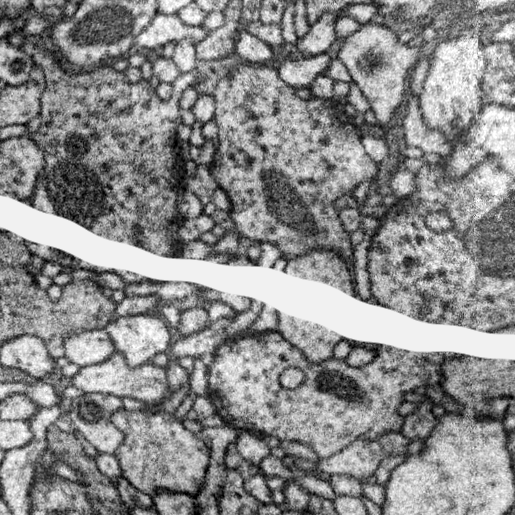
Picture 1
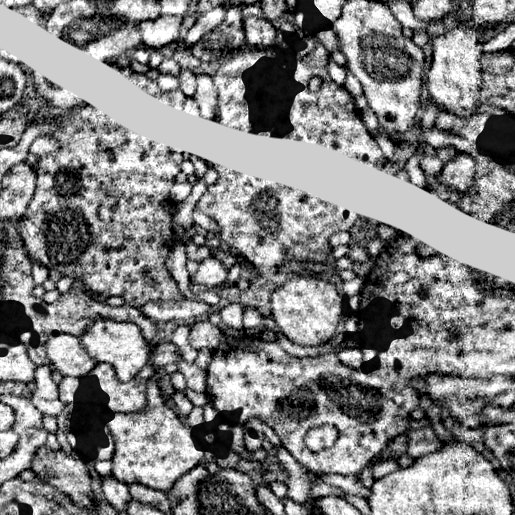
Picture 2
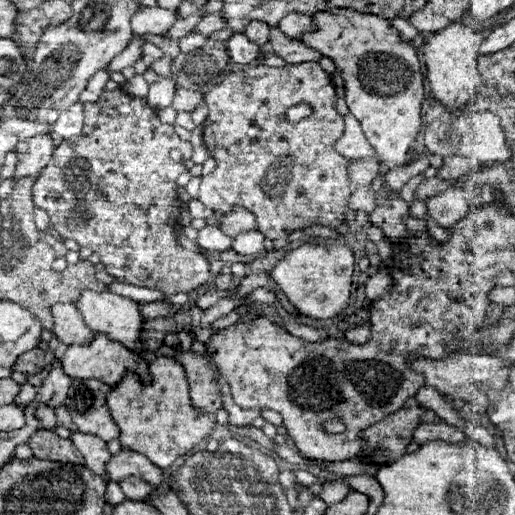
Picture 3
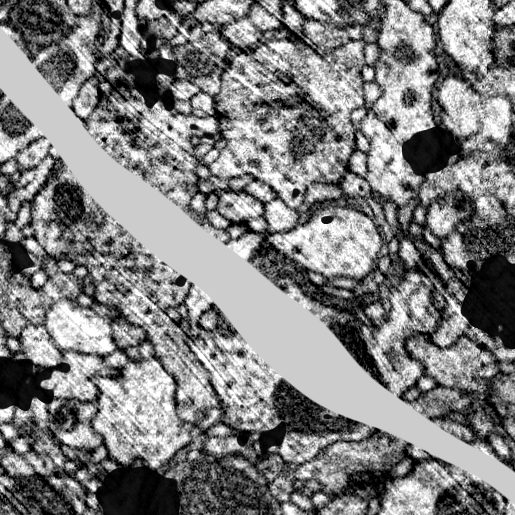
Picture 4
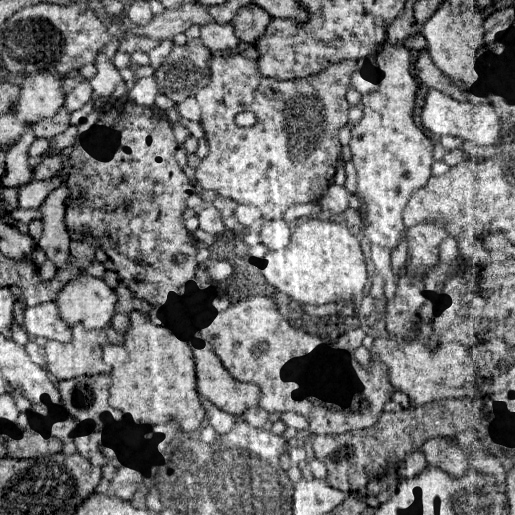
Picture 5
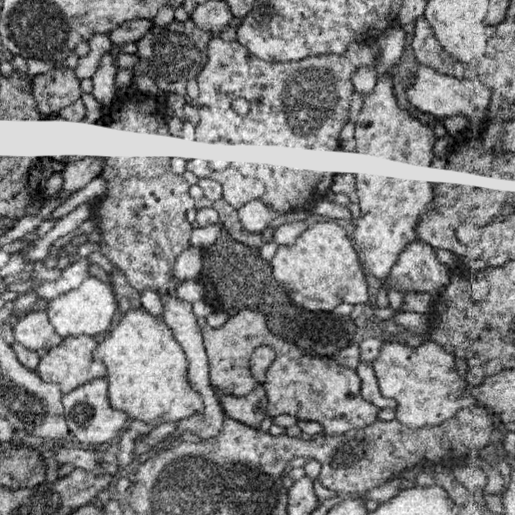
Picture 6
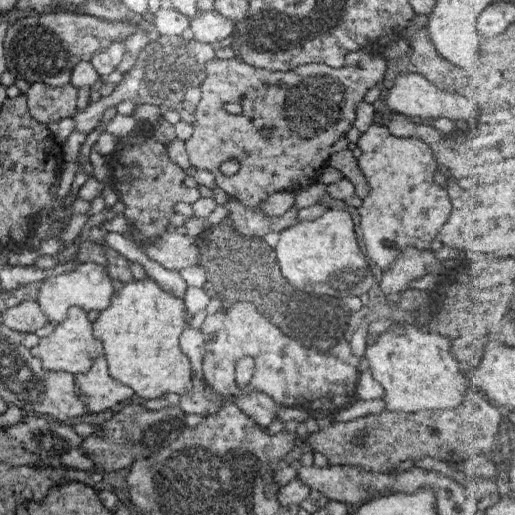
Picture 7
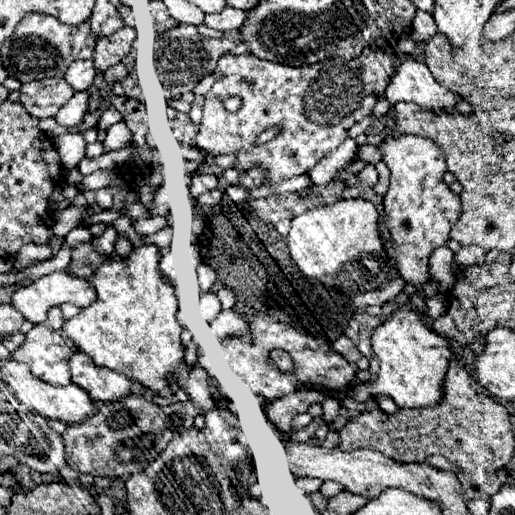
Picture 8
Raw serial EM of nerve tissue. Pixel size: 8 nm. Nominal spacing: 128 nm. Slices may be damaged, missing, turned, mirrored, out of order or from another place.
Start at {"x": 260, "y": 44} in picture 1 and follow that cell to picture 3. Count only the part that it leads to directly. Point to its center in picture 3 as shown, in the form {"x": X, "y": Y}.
{"x": 241, "y": 51}

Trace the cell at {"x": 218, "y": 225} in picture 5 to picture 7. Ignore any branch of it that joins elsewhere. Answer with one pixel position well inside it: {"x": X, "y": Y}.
{"x": 204, "y": 207}

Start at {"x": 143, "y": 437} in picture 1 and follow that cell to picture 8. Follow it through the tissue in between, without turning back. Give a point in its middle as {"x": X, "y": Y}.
{"x": 132, "y": 329}

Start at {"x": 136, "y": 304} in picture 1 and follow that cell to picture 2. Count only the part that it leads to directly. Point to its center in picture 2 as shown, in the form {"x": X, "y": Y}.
{"x": 157, "y": 311}

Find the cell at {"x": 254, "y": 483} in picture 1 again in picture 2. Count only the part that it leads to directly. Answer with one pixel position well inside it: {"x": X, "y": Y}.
{"x": 264, "y": 495}

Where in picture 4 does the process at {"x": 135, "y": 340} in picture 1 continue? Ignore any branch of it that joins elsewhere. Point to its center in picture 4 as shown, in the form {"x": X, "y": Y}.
{"x": 73, "y": 329}

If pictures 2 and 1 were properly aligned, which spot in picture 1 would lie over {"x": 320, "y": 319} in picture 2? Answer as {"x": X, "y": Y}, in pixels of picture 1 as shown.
{"x": 335, "y": 279}

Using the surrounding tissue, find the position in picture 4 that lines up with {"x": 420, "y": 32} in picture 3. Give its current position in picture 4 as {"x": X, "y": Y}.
{"x": 435, "y": 13}

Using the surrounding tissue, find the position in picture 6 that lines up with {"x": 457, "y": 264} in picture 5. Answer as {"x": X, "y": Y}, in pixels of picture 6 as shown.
{"x": 456, "y": 275}

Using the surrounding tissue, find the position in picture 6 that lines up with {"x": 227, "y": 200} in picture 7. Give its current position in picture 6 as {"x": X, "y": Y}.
{"x": 227, "y": 205}

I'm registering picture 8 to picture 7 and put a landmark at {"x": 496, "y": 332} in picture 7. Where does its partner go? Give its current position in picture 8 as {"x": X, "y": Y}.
{"x": 501, "y": 330}

